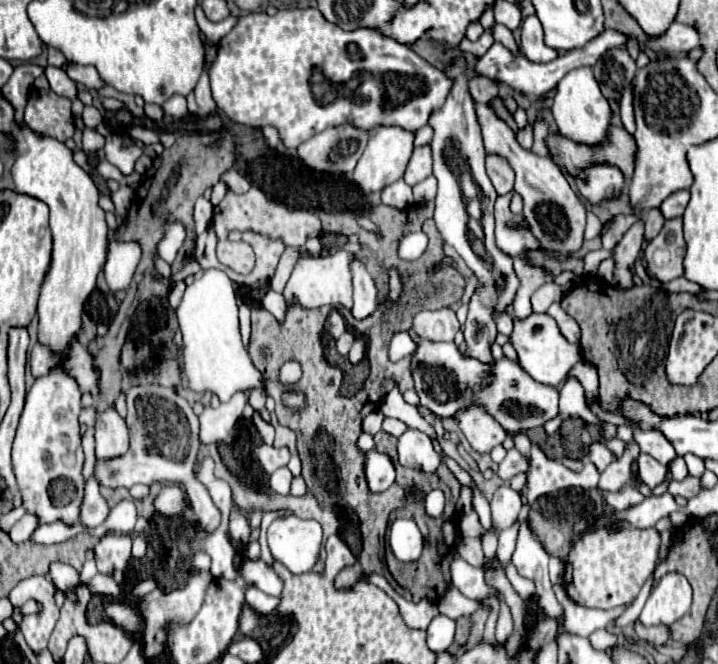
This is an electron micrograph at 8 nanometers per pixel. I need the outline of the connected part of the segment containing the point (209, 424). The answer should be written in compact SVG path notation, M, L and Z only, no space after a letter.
M239 391L227 403L219 407L205 407L199 415L199 443L209 445L217 441L225 441L225 437L235 429L245 405L247 405L247 391Z

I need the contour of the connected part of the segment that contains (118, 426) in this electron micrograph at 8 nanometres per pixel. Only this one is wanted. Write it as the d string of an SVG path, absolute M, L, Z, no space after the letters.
M115 407L103 411L95 425L95 441L97 459L115 459L127 453L129 449L129 433L125 421L119 417Z

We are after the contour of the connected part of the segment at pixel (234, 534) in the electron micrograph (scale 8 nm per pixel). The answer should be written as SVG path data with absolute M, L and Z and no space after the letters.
M231 513L229 535L231 535L231 539L233 539L235 543L241 543L241 545L247 545L247 543L249 543L249 535L251 535L249 521L247 521L241 513Z

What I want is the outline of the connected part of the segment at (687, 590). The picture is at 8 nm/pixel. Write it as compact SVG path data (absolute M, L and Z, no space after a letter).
M671 571L653 587L639 621L649 625L671 625L691 607L691 585L685 575Z

